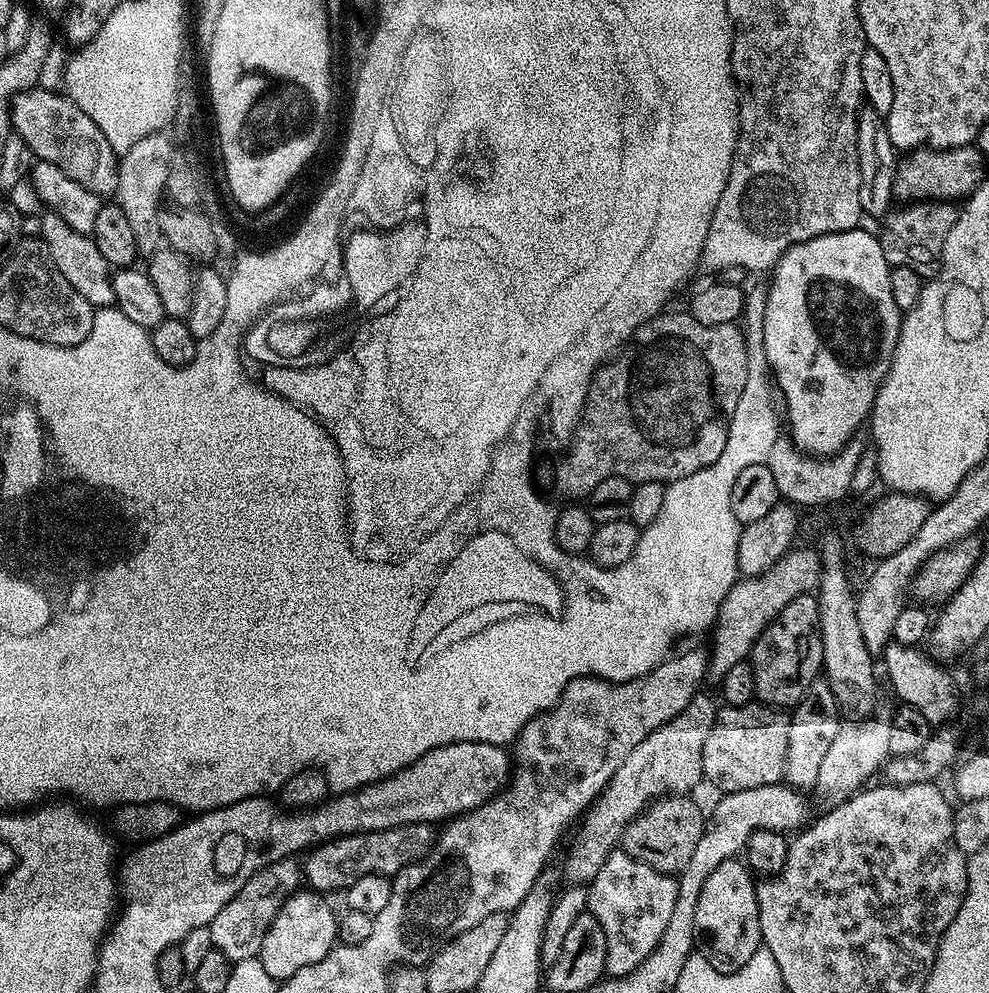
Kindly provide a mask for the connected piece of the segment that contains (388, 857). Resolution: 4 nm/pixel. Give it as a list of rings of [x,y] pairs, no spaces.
[[[411,824],[390,830],[364,832],[358,835],[337,837],[317,845],[307,856],[304,874],[313,891],[329,894],[332,890],[348,888],[358,878],[372,872],[379,876],[393,876],[406,865],[419,860],[432,847],[434,830],[428,824]]]

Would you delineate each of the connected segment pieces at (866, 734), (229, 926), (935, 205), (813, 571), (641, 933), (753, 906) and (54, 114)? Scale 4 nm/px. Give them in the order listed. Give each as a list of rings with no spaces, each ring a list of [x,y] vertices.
[[[869,719],[859,728],[859,723],[848,722],[840,729],[838,738],[834,738],[830,745],[830,751],[826,753],[826,759],[818,770],[818,782],[816,788],[824,791],[828,796],[835,798],[847,798],[863,789],[869,783],[872,775],[879,773],[886,761],[892,756],[890,750],[891,719]]]
[[[289,858],[266,865],[248,879],[246,886],[242,886],[242,890],[238,890],[238,894],[234,894],[234,898],[230,898],[226,906],[222,906],[222,910],[218,910],[218,914],[208,925],[215,951],[226,954],[226,958],[233,962],[259,957],[262,938],[266,938],[270,922],[274,922],[280,907],[301,887],[300,868],[296,862]]]
[[[913,200],[889,212],[883,221],[884,229],[879,229],[878,232],[882,254],[886,254],[886,262],[892,268],[906,266],[914,270],[914,274],[925,278],[936,276],[942,262],[942,250],[946,246],[946,238],[954,227],[957,215],[957,205],[951,200]]]
[[[793,547],[770,570],[757,576],[745,576],[737,579],[736,585],[726,594],[722,606],[716,615],[716,622],[711,629],[712,648],[708,658],[708,676],[713,681],[723,680],[724,675],[738,662],[748,660],[756,640],[766,630],[766,626],[794,598],[815,593],[820,587],[820,553],[815,547]]]
[[[619,850],[606,858],[606,866],[598,870],[588,888],[588,907],[606,930],[609,977],[630,974],[658,946],[670,914],[674,914],[674,898],[678,898],[675,875],[654,870]]]
[[[736,858],[724,860],[722,866],[718,866],[718,870],[714,870],[706,882],[702,882],[698,907],[694,913],[695,951],[706,958],[714,970],[737,972],[746,966],[746,962],[750,962],[750,958],[754,958],[754,950],[762,946],[760,924],[756,921],[762,900],[755,882],[753,873]]]
[[[37,86],[18,93],[12,99],[11,109],[12,132],[20,136],[22,142],[26,142],[26,146],[36,160],[45,160],[58,166],[58,170],[62,170],[62,174],[70,174],[70,178],[74,178],[74,182],[78,182],[78,186],[86,186],[86,190],[90,190],[95,196],[108,198],[115,193],[118,186],[116,152],[110,146],[110,142],[106,142],[106,134],[102,134],[102,130],[98,130],[94,118],[90,118],[90,114],[86,114],[71,98],[67,95],[59,96],[56,92],[47,92],[44,86]]]

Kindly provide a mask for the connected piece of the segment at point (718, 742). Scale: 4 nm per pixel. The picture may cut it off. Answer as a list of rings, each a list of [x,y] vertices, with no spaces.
[[[760,702],[743,704],[740,708],[724,706],[717,711],[714,730],[710,730],[710,738],[706,738],[706,746],[702,750],[702,766],[704,780],[717,788],[717,793],[737,792],[738,790],[754,790],[754,786],[770,786],[784,780],[786,766],[786,748],[790,746],[789,717],[783,711]]]

